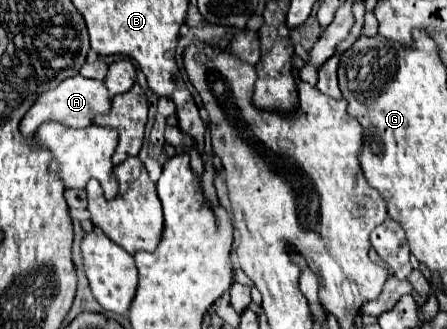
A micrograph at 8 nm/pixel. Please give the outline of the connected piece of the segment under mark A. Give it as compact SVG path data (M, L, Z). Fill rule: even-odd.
M81 75L69 77L65 79L61 85L57 85L51 91L45 91L35 103L33 107L25 113L25 117L21 119L21 133L23 135L33 135L39 125L47 123L47 121L59 121L65 123L67 127L87 127L91 125L95 115L107 115L111 111L111 97L105 91L105 83L97 81L97 79L87 79Z

